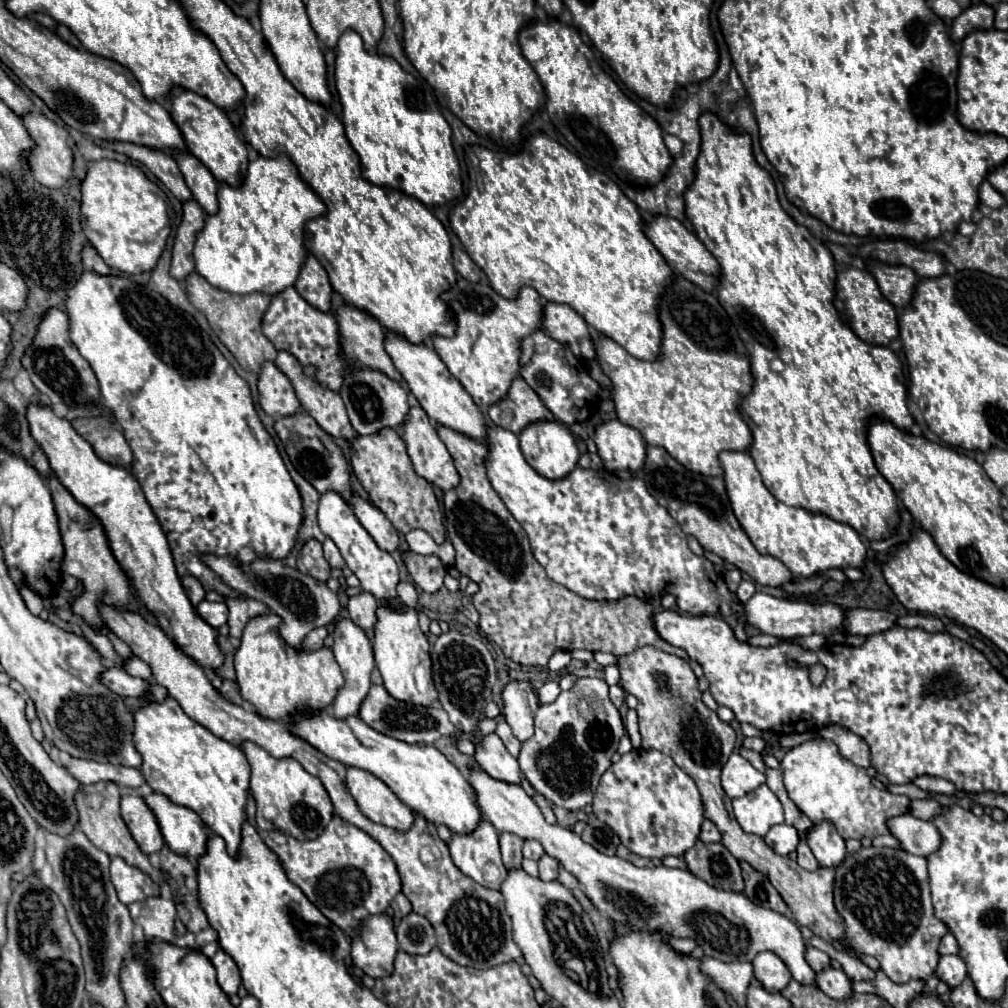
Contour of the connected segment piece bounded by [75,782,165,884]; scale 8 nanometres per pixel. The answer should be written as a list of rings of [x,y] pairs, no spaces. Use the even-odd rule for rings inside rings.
[[[101,782],[101,784],[93,784],[93,786],[83,786],[77,794],[75,794],[75,806],[77,806],[77,812],[79,812],[79,828],[85,832],[85,836],[97,846],[101,848],[103,852],[107,852],[111,858],[113,856],[119,856],[123,858],[127,864],[131,866],[137,866],[141,868],[143,872],[147,872],[155,882],[163,882],[165,876],[161,870],[155,870],[147,856],[139,850],[139,846],[135,844],[135,840],[131,838],[121,814],[119,814],[119,800],[121,800],[121,794],[119,794],[119,788],[115,782]]]

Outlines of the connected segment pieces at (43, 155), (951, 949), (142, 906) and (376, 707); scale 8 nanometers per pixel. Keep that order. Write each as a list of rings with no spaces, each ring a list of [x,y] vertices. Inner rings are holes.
[[[27,112],[27,116],[21,116],[21,120],[23,120],[23,126],[27,128],[27,132],[33,140],[33,150],[23,152],[31,176],[37,182],[41,182],[43,186],[61,188],[67,182],[67,178],[71,176],[71,166],[73,166],[73,154],[71,154],[71,148],[67,146],[65,128],[57,126],[53,120],[45,118],[39,112]]]
[[[945,934],[939,946],[939,954],[959,954],[959,942],[955,940],[955,936]]]
[[[159,896],[159,898],[147,898],[143,902],[133,902],[129,906],[129,912],[133,922],[143,928],[147,940],[163,940],[182,948],[200,949],[193,933],[186,933],[183,936],[175,934],[173,922],[177,914],[175,914],[175,902],[171,898]]]
[[[371,686],[369,694],[365,696],[361,708],[359,708],[359,718],[371,726],[373,730],[403,740],[407,744],[433,744],[439,736],[451,736],[457,728],[451,724],[447,712],[437,706],[411,706],[405,702],[395,700],[383,686]]]

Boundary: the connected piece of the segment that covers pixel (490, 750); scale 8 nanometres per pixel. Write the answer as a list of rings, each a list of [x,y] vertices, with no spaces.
[[[495,732],[483,738],[483,748],[475,748],[475,760],[489,776],[497,780],[511,782],[511,784],[521,782],[523,774],[519,770],[517,758],[513,758],[507,752],[507,748],[499,740],[499,736],[495,736]]]

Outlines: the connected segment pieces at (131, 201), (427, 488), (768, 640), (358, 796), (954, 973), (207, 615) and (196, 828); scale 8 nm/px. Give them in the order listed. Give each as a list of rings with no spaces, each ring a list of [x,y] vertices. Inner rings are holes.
[[[93,162],[81,182],[81,224],[87,240],[111,270],[125,274],[149,272],[155,268],[169,236],[165,192],[133,164]]]
[[[381,428],[379,432],[371,434],[371,436],[355,436],[351,440],[351,468],[357,476],[357,480],[363,484],[363,488],[369,494],[369,500],[391,520],[391,524],[395,526],[397,532],[409,532],[409,530],[425,530],[437,544],[445,542],[445,528],[441,522],[441,510],[439,510],[439,502],[435,498],[435,492],[431,488],[431,484],[427,480],[423,480],[411,464],[411,458],[407,454],[405,442],[399,436],[397,430],[393,428]]]
[[[755,634],[755,636],[749,636],[747,642],[753,644],[753,646],[773,646],[773,644],[779,644],[779,640],[777,640],[775,636],[769,636],[769,634]]]
[[[347,768],[347,788],[355,798],[359,810],[377,824],[397,830],[407,830],[413,822],[411,808],[405,806],[397,794],[377,776],[361,768]]]
[[[941,956],[935,972],[937,972],[939,980],[943,980],[951,988],[955,988],[967,978],[967,964],[963,964],[963,960],[959,956]]]
[[[203,600],[197,606],[197,612],[199,612],[199,616],[207,624],[211,624],[215,628],[219,628],[219,626],[223,626],[227,622],[227,606],[225,606],[225,602],[209,602],[209,600]]]
[[[151,792],[143,800],[155,812],[163,838],[173,852],[187,858],[199,858],[205,852],[205,842],[213,832],[191,808],[179,806],[159,792]]]

